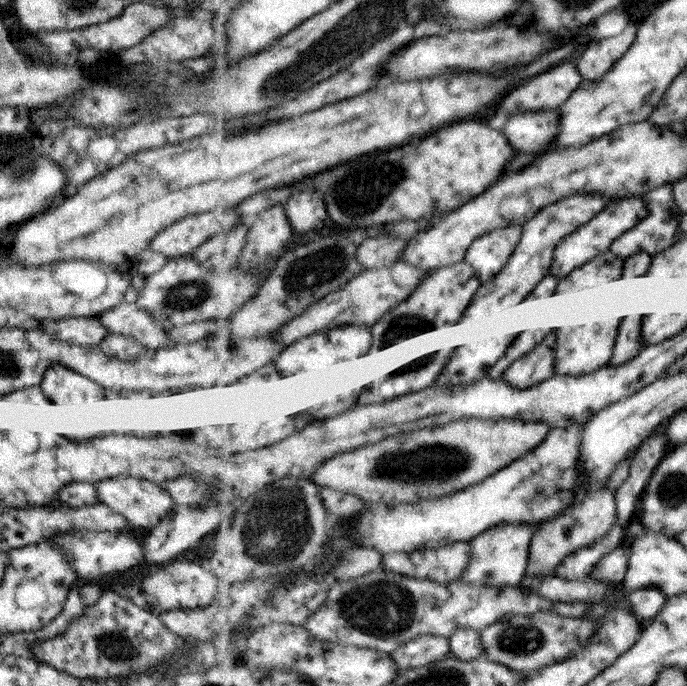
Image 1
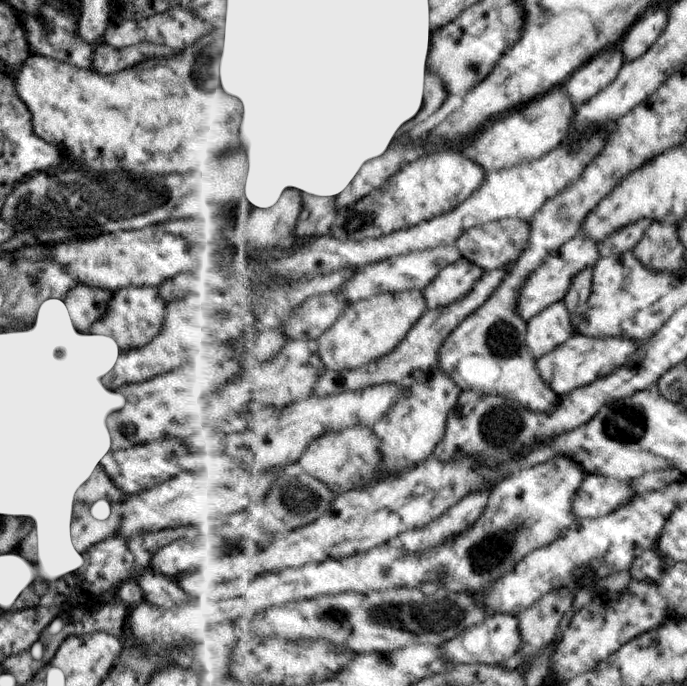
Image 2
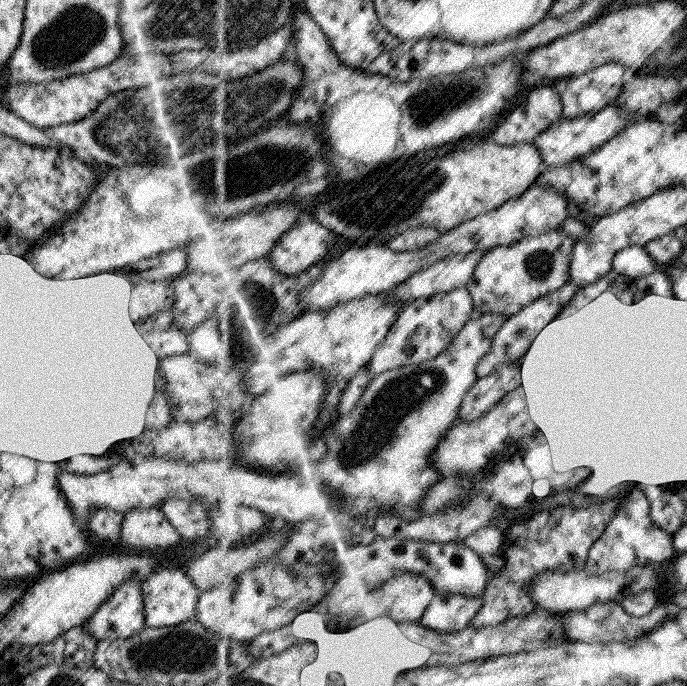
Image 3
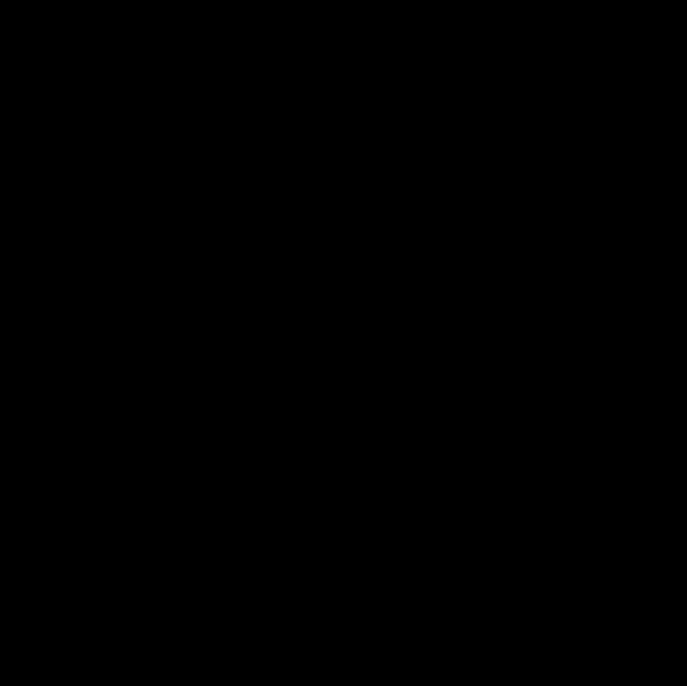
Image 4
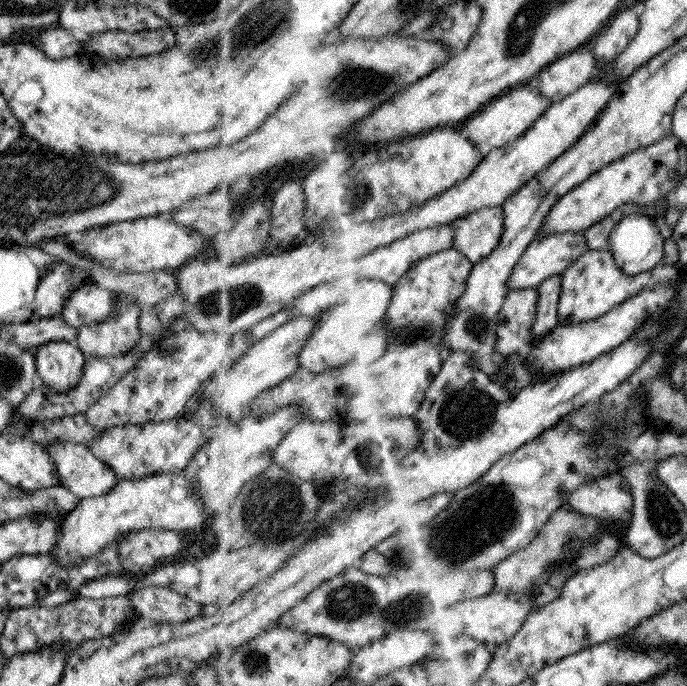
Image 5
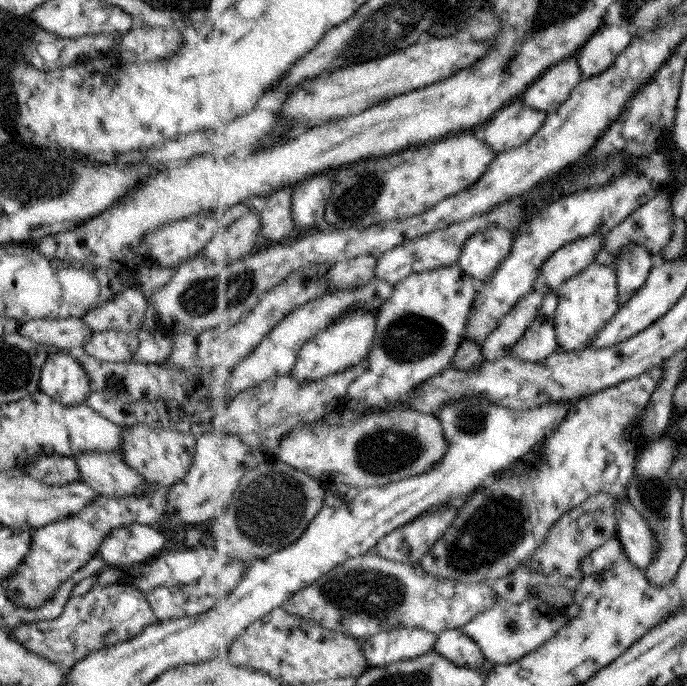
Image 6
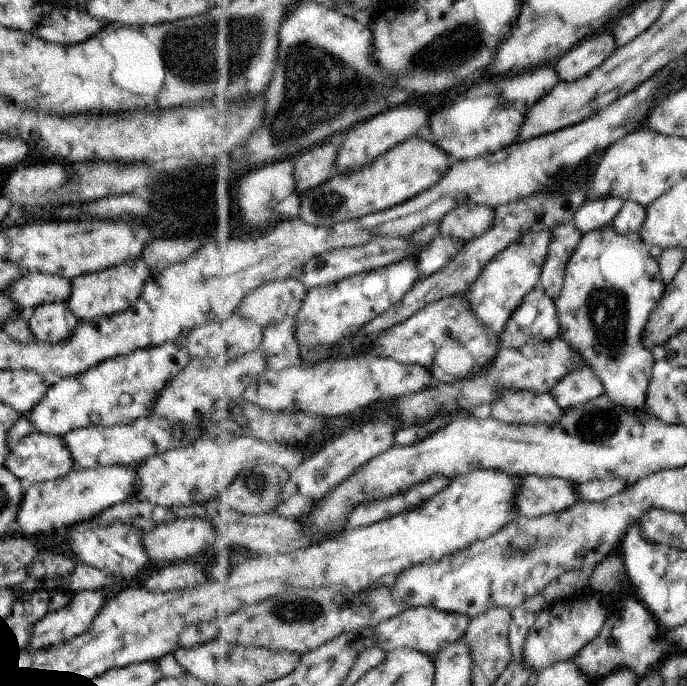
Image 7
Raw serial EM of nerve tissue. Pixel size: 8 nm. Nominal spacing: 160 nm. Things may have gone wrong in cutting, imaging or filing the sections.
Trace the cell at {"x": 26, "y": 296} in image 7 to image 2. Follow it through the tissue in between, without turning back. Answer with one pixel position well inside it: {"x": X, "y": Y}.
{"x": 81, "y": 306}

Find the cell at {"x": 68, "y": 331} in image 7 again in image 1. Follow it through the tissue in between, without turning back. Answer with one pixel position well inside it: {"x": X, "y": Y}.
{"x": 75, "y": 396}

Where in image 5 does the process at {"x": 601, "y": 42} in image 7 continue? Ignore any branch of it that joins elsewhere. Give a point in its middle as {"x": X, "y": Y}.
{"x": 559, "y": 80}

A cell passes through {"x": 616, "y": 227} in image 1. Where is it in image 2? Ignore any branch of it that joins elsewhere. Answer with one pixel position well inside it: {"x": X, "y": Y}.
{"x": 550, "y": 285}

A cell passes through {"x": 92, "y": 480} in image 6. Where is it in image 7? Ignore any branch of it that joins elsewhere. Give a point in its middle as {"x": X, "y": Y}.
{"x": 38, "y": 458}

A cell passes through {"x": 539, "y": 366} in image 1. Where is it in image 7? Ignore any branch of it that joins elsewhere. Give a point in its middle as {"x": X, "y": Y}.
{"x": 568, "y": 238}

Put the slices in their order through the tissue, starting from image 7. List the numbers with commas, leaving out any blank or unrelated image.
7, 2, 5, 6, 1, 3

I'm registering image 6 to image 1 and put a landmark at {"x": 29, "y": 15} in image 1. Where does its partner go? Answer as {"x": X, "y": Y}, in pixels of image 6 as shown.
{"x": 25, "y": 31}

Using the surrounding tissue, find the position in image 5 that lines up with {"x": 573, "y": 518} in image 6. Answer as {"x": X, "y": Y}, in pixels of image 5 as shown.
{"x": 568, "y": 506}

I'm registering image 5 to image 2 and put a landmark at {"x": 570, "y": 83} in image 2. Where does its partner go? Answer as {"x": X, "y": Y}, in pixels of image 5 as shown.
{"x": 549, "y": 69}

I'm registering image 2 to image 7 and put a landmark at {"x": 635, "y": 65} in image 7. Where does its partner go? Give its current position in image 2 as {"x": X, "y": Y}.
{"x": 654, "y": 69}

